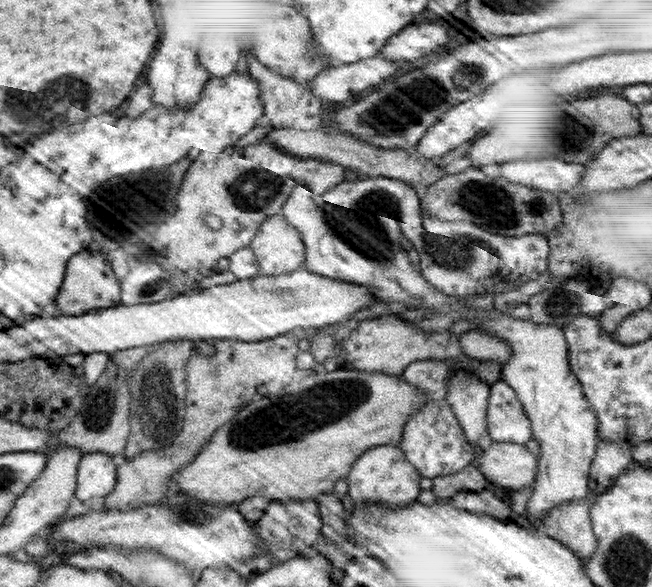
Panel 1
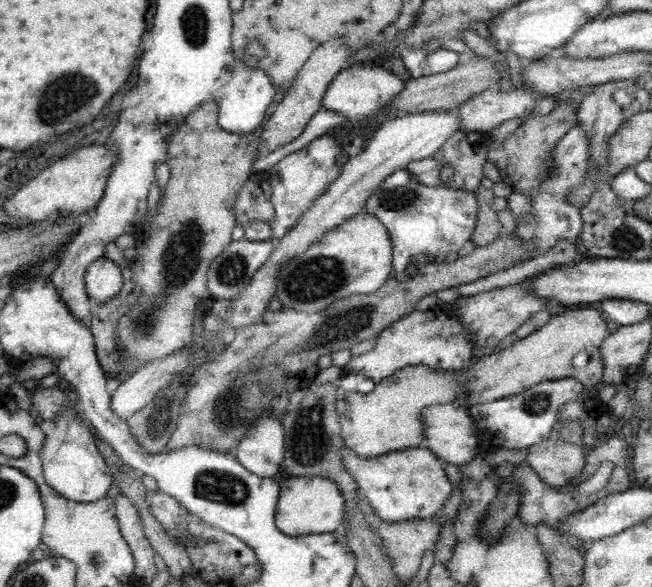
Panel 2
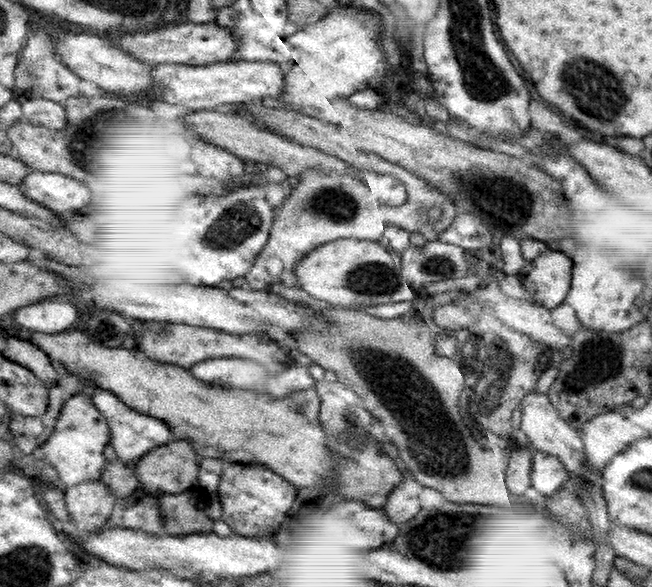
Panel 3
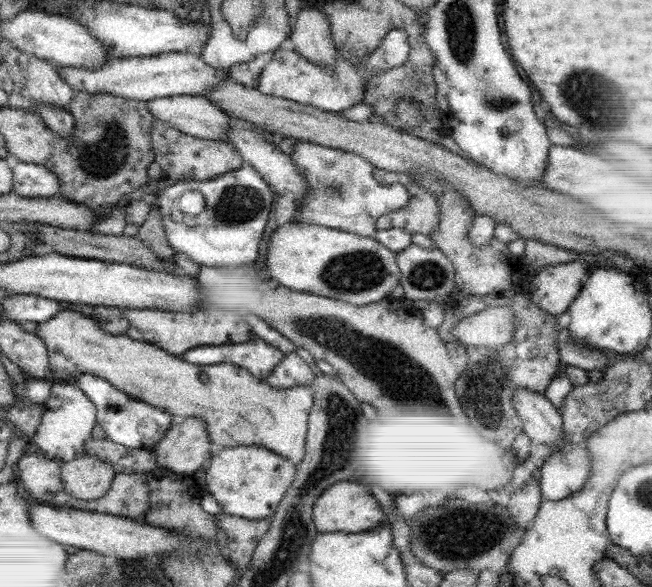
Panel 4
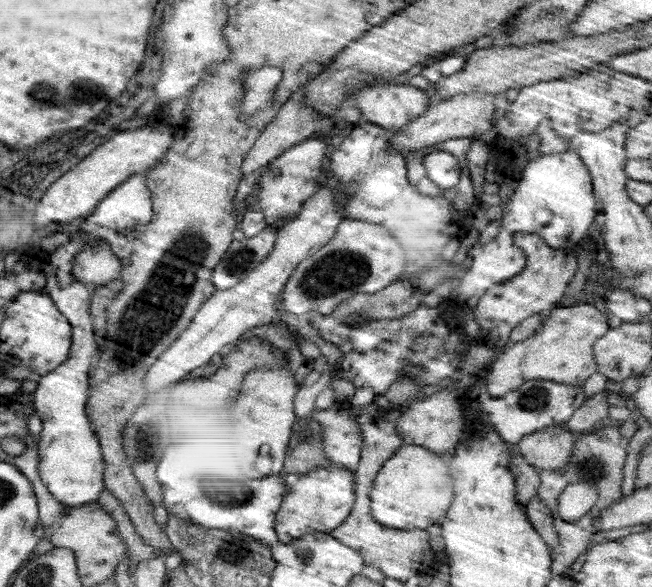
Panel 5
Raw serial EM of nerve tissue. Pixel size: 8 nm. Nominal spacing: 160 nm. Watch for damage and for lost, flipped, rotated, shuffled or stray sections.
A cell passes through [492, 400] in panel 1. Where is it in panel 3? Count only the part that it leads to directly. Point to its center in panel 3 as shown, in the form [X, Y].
[134, 435]

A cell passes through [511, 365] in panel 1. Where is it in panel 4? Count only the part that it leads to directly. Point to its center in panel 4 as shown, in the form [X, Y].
[70, 417]

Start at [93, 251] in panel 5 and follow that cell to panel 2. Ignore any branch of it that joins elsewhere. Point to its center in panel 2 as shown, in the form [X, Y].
[103, 279]

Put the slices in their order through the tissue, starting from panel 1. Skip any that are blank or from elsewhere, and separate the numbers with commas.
1, 3, 4, 2, 5

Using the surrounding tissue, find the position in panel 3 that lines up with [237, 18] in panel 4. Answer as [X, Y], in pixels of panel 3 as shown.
[244, 30]

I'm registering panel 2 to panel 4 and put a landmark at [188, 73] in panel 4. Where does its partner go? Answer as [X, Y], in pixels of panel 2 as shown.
[463, 73]

